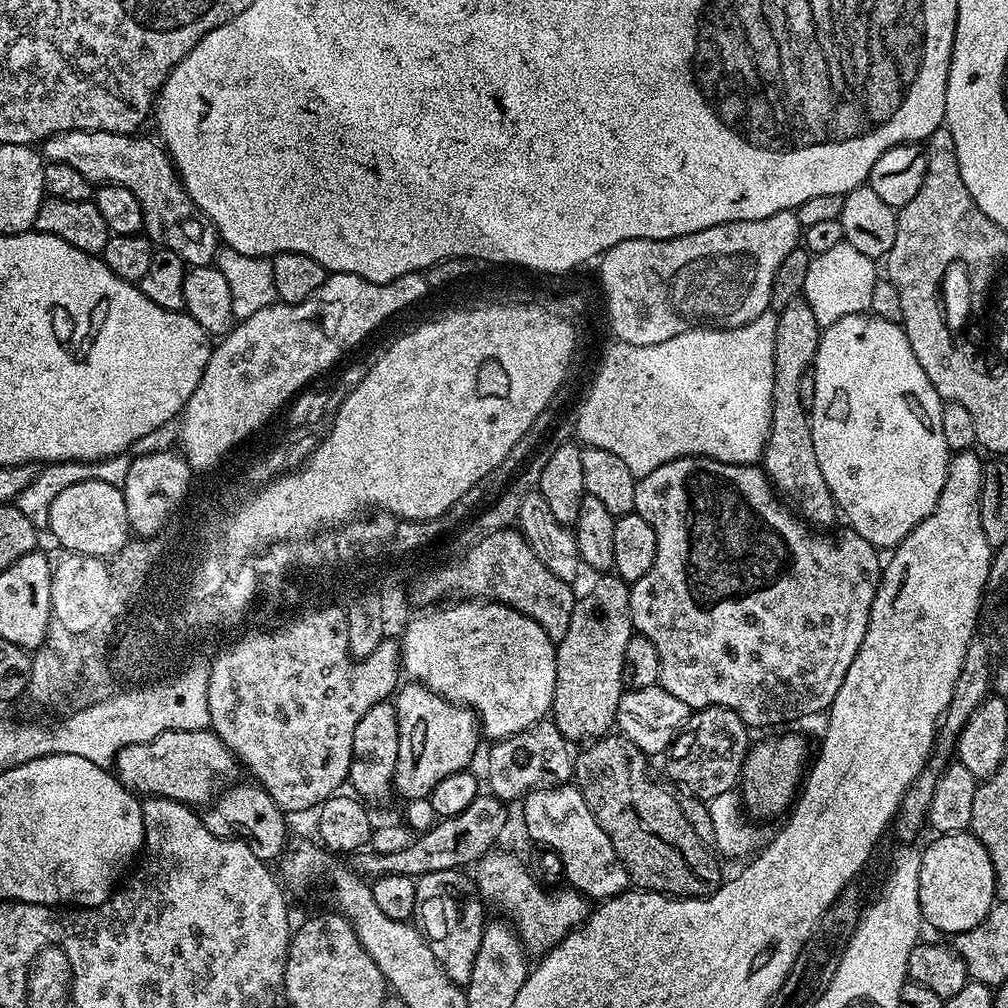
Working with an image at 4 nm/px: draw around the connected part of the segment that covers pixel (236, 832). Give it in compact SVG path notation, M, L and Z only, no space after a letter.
M255 783L236 784L233 788L226 788L215 797L214 803L205 811L209 812L203 813L206 830L227 840L241 840L243 844L250 846L250 850L254 850L258 859L265 862L272 862L275 856L275 860L283 857L289 843L288 824L284 821L285 809L277 804L274 798L270 798L268 791Z

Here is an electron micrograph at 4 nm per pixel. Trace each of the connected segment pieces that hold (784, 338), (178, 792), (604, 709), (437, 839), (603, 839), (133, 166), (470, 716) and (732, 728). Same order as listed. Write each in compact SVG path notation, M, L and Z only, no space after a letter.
M804 299L795 300L794 302L788 303L786 306L786 310L782 310L780 313L778 313L778 319L779 324L777 326L777 340L776 345L774 346L774 366L776 367L776 373L774 374L774 382L773 382L773 404L772 404L772 421L770 422L770 428L769 428L769 436L768 440L765 443L764 446L764 453L762 457L762 467L764 469L765 474L768 476L769 480L772 481L773 488L776 489L777 493L809 525L815 526L817 524L817 529L820 530L828 530L831 528L828 528L831 526L832 523L835 522L836 516L838 520L838 509L836 506L836 499L830 494L830 486L826 486L826 478L822 478L822 470L818 470L818 458L814 454L814 442L812 441L812 421L810 419L810 412L809 409L804 408L802 406L802 398L800 397L800 383L802 382L802 378L806 375L809 375L810 369L815 365L816 363L816 351L818 350L818 346L820 345L820 333L822 331L820 324L816 319L814 318L814 310L809 306L809 304Z
M211 730L163 732L150 742L123 748L116 756L114 775L127 788L145 797L165 796L180 804L208 806L221 787L220 776L230 775L237 764L233 752Z
M600 574L595 579L592 589L577 599L566 638L556 644L556 689L550 719L569 742L591 742L609 735L616 723L620 695L626 690L626 642L634 635L630 585L615 574Z
M478 795L474 802L470 802L470 806L466 806L466 810L462 810L462 814L437 819L431 828L419 833L412 846L390 854L369 851L369 856L361 862L359 871L372 878L386 874L419 878L426 874L434 874L438 870L463 869L468 866L464 864L475 865L497 847L496 839L503 834L504 827L508 824L508 808L509 805L497 796Z
M571 783L555 788L537 788L523 797L524 828L532 840L549 848L564 863L564 876L569 885L592 902L618 896L629 887L628 871L616 858L616 851L602 826L594 818L586 798Z
M63 132L43 141L42 155L49 164L74 166L93 186L126 186L142 206L143 231L153 245L174 250L185 265L197 268L215 261L222 241L215 226L196 208L184 189L176 165L155 139L143 140L140 134L123 136L117 132Z
M419 682L401 683L394 703L398 714L395 795L404 796L405 801L428 800L442 778L450 778L450 774L463 772L471 765L468 763L482 741L482 729L471 708L454 704Z
M722 706L695 709L666 753L671 783L681 784L687 795L705 802L718 798L718 794L733 791L741 779L750 751L748 735L748 725L734 714L734 710Z

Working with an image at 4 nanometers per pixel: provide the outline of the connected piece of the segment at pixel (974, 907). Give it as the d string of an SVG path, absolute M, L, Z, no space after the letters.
M971 831L955 832L949 836L937 835L936 841L927 849L923 849L920 857L920 873L918 874L918 902L920 914L925 925L937 928L940 932L965 932L986 918L986 914L997 903L996 883L994 882L994 866L990 862L990 854L973 836Z

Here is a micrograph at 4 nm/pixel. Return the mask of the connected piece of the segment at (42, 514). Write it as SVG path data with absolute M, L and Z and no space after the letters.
M179 423L163 424L154 430L150 430L150 434L146 434L143 438L138 438L138 442L134 442L124 452L114 454L105 460L93 460L91 462L86 460L62 460L58 464L45 464L37 471L35 478L28 483L26 490L22 490L20 495L16 497L15 506L18 510L22 510L22 514L26 514L26 518L30 518L30 522L37 530L47 529L50 506L53 505L54 498L58 498L58 494L62 494L62 490L67 490L70 486L87 480L110 482L117 486L123 485L126 473L130 471L130 466L135 460L146 454L169 451L177 443L180 430L181 425Z

